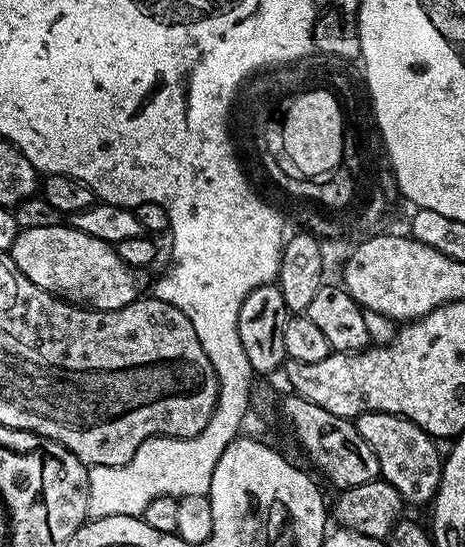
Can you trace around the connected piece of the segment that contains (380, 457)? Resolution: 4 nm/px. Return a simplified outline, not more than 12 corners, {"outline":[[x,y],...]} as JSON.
{"outline":[[400,414],[353,419],[381,481],[403,503],[433,503],[443,455]]}

